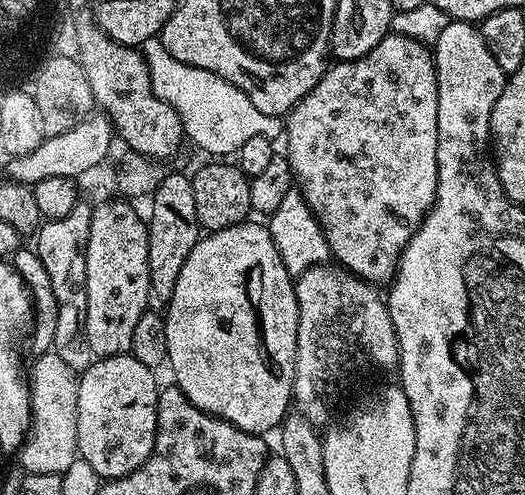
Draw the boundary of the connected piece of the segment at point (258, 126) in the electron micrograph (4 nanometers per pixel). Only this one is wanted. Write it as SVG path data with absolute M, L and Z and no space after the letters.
M161 37L148 40L140 49L146 59L152 92L177 111L182 121L183 135L192 145L210 154L206 156L234 156L230 154L248 145L253 138L274 138L277 134L279 137L279 119L264 116L264 112L260 112L260 108L256 108L256 104L252 104L252 100L248 100L236 84L228 84L228 80L204 68L169 57L162 47Z

